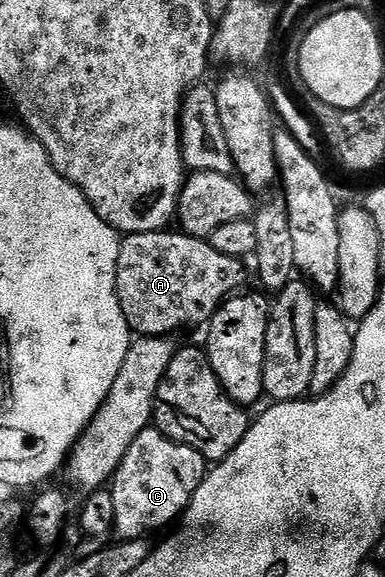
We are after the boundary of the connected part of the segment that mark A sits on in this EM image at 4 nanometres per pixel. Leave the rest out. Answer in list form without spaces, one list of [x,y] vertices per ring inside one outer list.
[[[168,229],[152,230],[146,234],[127,234],[122,237],[117,261],[117,295],[125,307],[130,331],[146,338],[176,335],[176,330],[188,326],[204,327],[227,299],[242,289],[245,282],[245,262],[235,256],[217,251],[209,240],[193,238],[184,232],[169,234]]]

